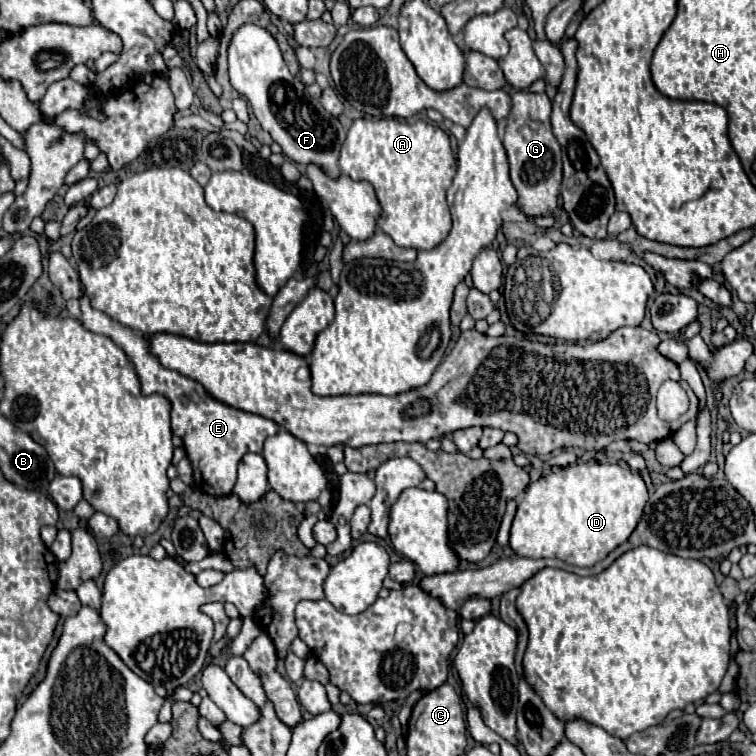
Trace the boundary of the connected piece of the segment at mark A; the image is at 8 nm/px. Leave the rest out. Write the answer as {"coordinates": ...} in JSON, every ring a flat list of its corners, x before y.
{"coordinates":[[359,118,351,124,347,132,347,140,339,156,339,168,353,180,367,180,373,184,377,200,381,204,377,226,385,234,389,234,397,246,415,250,433,250,447,238,451,230,451,214,447,208,445,192,451,186,453,176,457,172,457,160,451,152,449,136,439,126,423,120,407,124,397,118,379,118,379,120]]}

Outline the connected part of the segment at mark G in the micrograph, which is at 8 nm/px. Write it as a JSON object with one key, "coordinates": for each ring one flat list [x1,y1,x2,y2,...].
{"coordinates":[[527,90,511,94,513,108,503,126,503,146,511,166,511,182,519,192,517,206,527,216,545,216,557,208,561,184,561,146,551,132,551,100]]}

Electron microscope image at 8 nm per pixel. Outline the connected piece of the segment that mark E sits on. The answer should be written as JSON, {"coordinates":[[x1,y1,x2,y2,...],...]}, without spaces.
{"coordinates":[[83,288,79,302,81,302,81,312,83,312,83,318,81,318,83,326,91,332,109,336,111,340,115,340,115,344,119,344,125,350,125,354,129,356,129,360,133,362,133,366,137,370,143,394,145,392,159,392,171,400,171,404,173,404,171,428,173,428,173,434,177,434,183,440,187,458,193,466,193,484,201,492,211,494,211,496,231,494,235,480,237,480,237,466,239,466,241,458,249,452,261,454,265,438,277,434,279,426,269,418,249,414,243,410,235,410,235,408,211,398,199,382,195,382,187,376,181,376,175,370,163,368,159,364,159,360,145,350,145,336,135,334,131,328,125,328,125,326,113,322,103,312,91,308,89,298,85,294,85,288]]}

